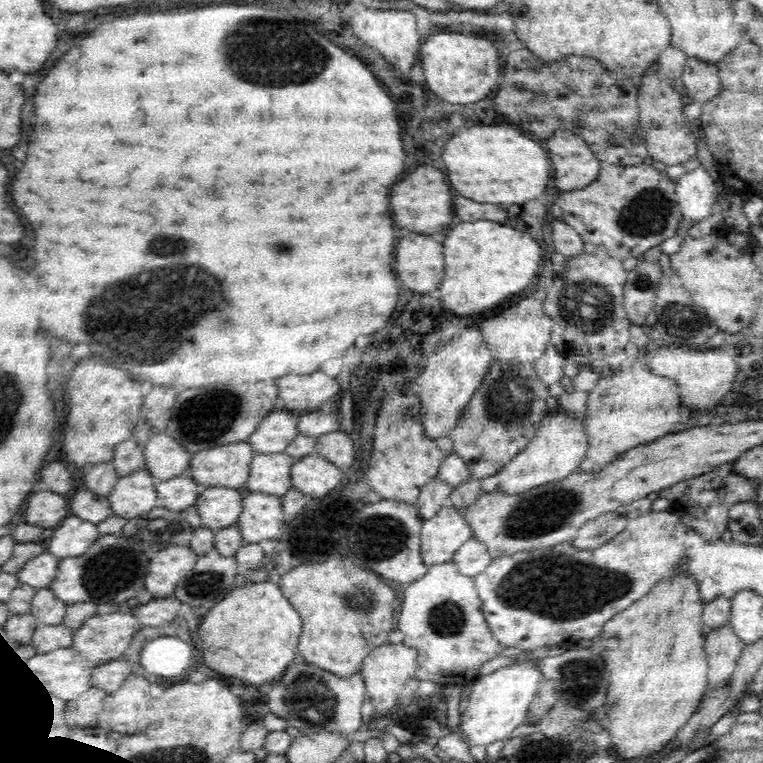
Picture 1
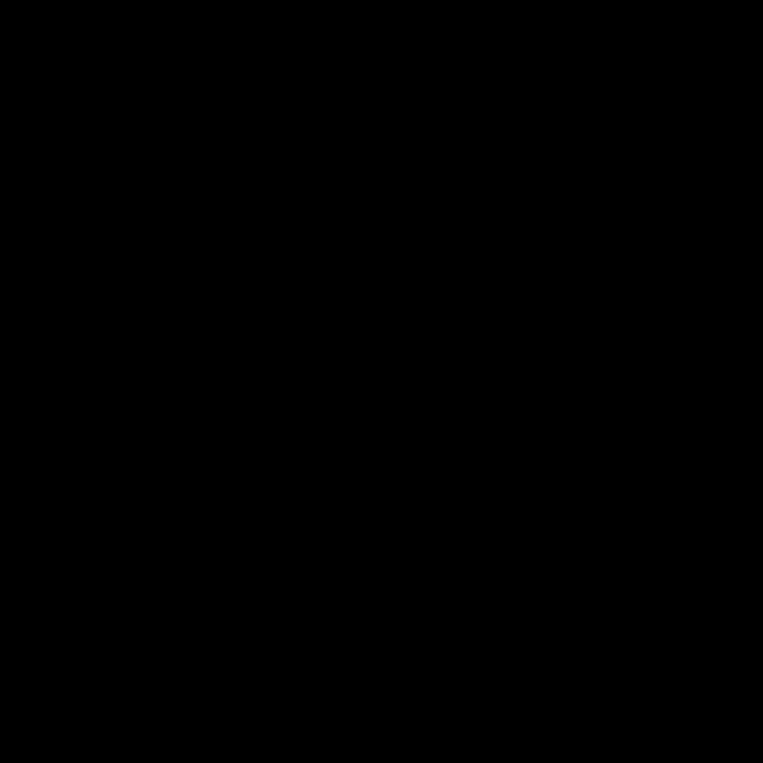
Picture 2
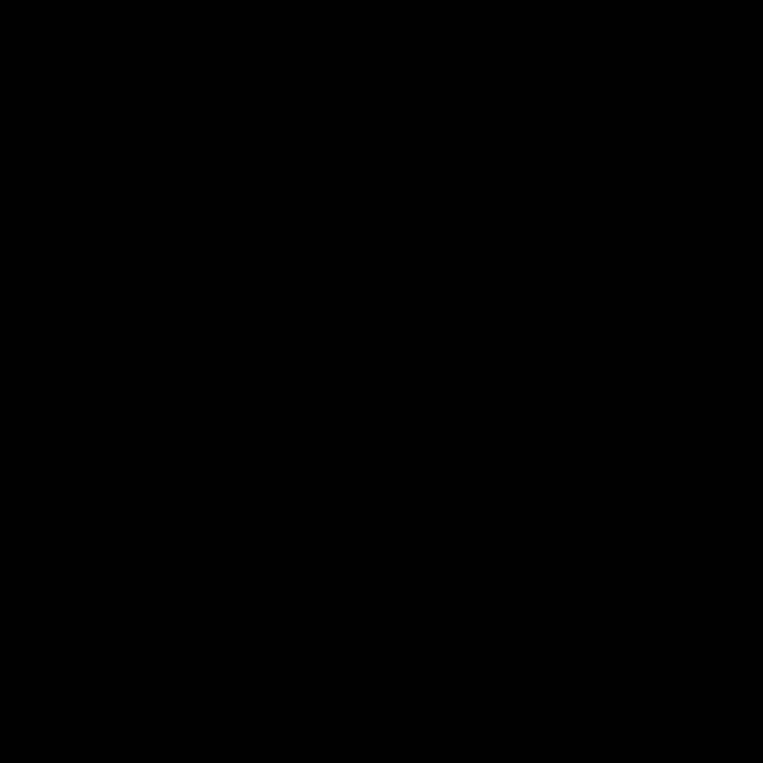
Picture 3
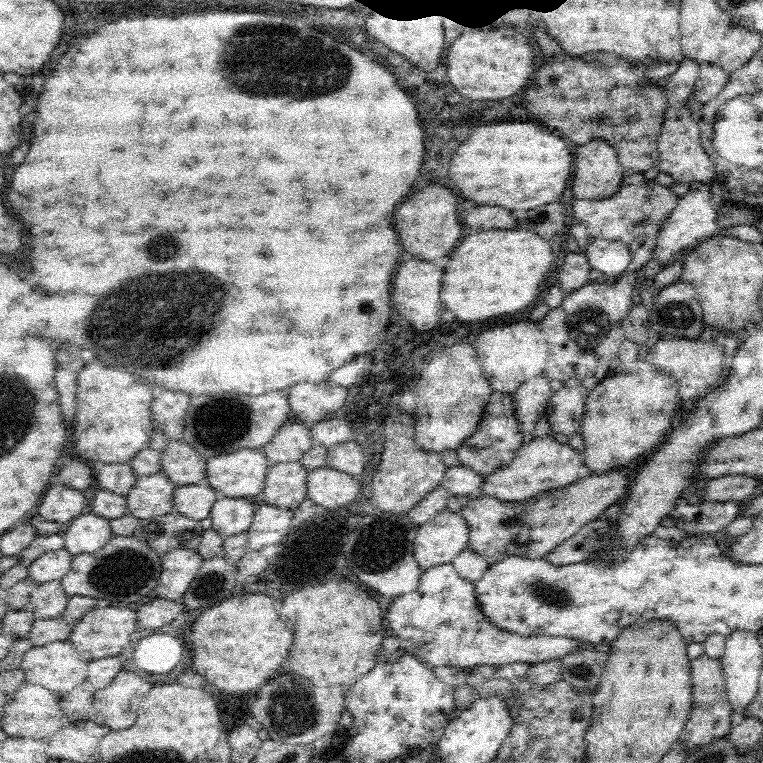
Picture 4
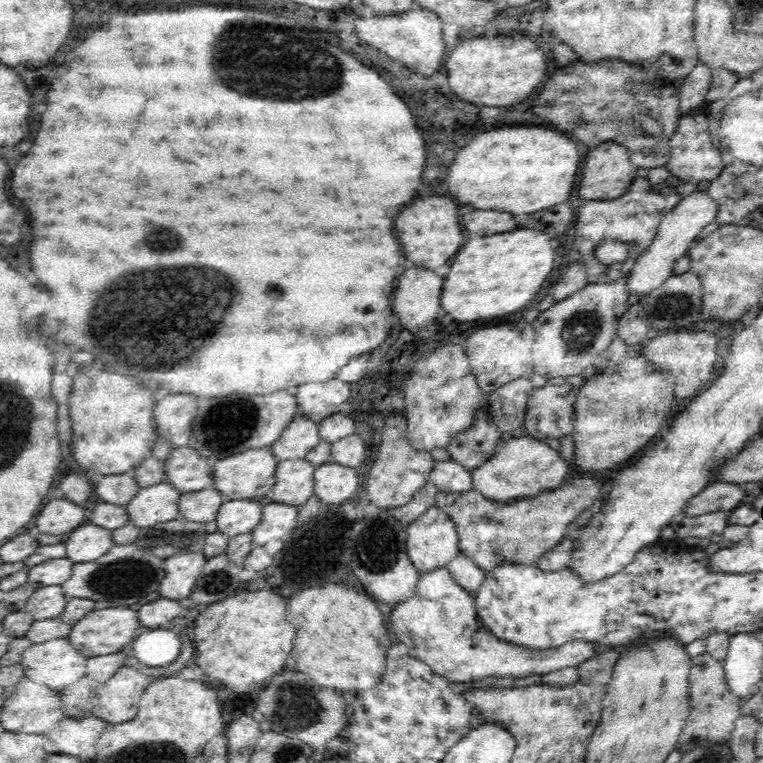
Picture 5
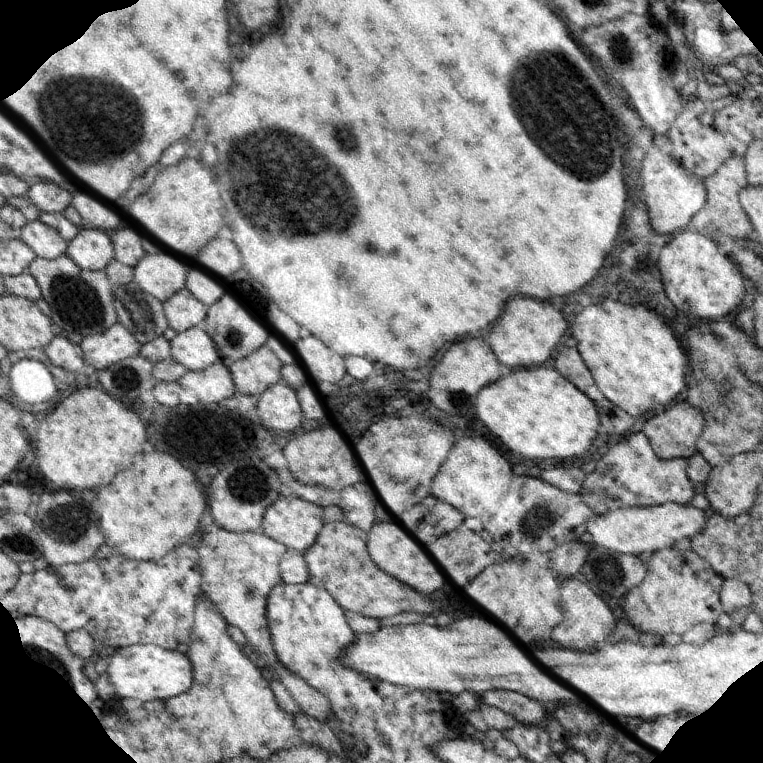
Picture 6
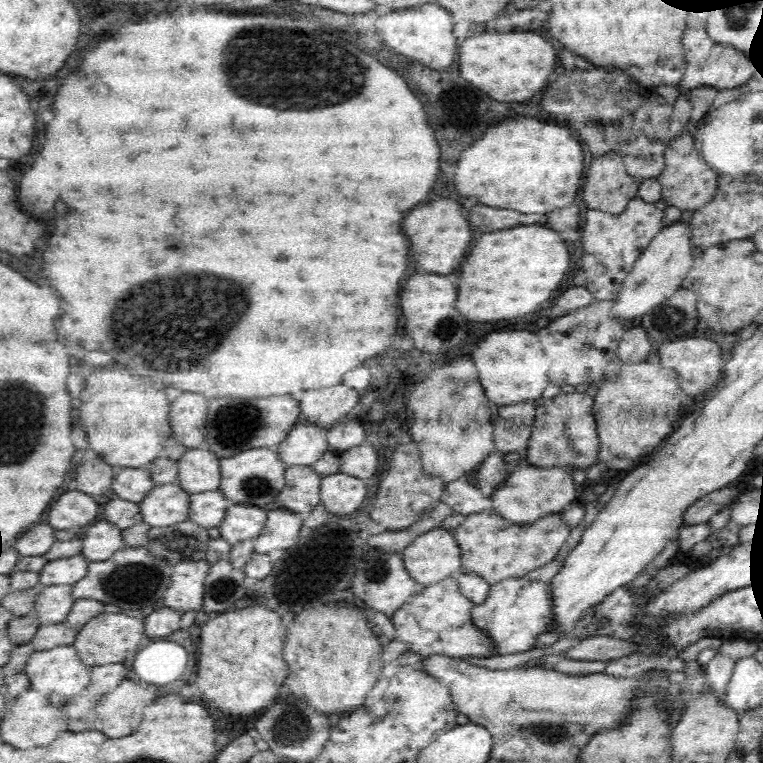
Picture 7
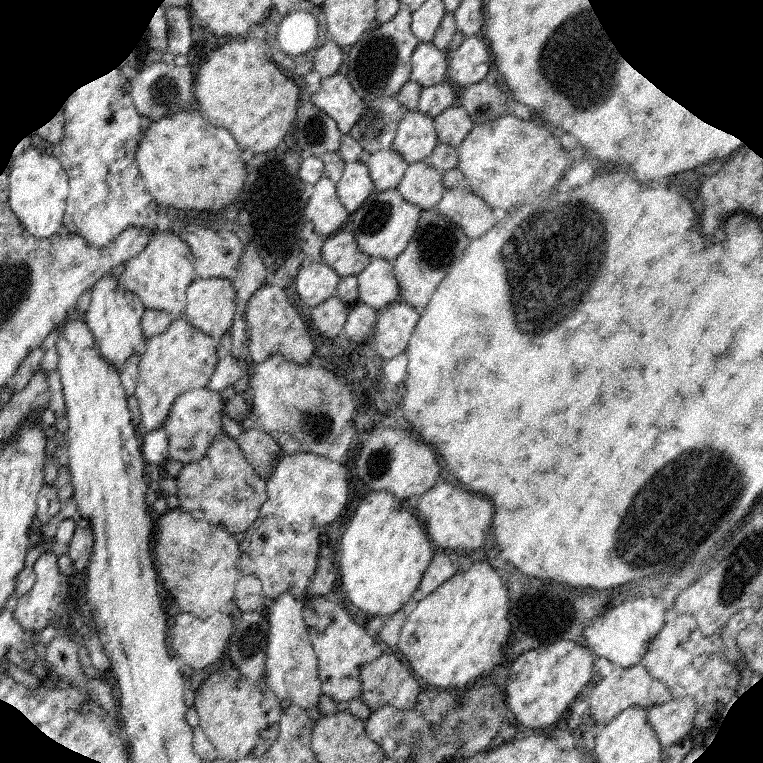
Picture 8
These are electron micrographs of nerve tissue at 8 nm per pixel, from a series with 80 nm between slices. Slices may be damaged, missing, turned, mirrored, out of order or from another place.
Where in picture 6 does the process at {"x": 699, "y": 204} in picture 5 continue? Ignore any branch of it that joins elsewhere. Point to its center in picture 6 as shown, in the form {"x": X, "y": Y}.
{"x": 634, "y": 532}

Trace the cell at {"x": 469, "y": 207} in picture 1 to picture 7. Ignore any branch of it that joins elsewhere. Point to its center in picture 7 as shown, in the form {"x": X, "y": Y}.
{"x": 486, "y": 218}

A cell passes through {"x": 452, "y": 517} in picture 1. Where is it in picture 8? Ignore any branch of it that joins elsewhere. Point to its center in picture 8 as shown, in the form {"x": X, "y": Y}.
{"x": 210, "y": 310}

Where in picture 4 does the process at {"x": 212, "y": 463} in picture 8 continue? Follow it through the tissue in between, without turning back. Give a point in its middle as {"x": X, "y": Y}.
{"x": 565, "y": 411}

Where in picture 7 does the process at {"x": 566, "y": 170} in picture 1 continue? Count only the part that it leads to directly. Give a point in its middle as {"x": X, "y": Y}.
{"x": 607, "y": 186}

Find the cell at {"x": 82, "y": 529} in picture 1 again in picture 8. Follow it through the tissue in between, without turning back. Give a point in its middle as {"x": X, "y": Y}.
{"x": 428, "y": 65}

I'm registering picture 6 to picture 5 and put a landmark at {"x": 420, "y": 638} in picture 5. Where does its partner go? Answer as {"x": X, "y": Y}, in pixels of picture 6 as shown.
{"x": 216, "y": 559}

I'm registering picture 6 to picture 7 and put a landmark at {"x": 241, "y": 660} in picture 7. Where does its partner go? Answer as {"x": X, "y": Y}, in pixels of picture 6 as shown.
{"x": 83, "y": 444}

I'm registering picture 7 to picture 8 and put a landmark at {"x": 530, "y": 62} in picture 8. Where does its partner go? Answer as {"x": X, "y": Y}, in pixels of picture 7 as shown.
{"x": 39, "y": 465}

